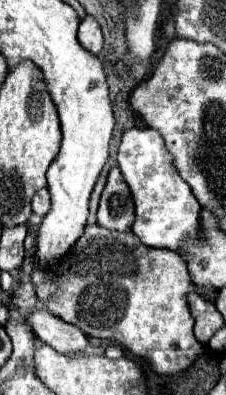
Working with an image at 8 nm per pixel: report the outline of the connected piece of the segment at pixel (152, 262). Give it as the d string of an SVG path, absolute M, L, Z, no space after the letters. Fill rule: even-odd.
M99 224L95 226L85 226L85 232L83 236L75 242L75 246L61 258L57 260L55 264L51 266L41 266L37 262L37 258L33 258L33 272L31 272L31 284L35 286L35 294L37 298L47 306L47 310L51 314L55 314L57 318L61 318L63 322L69 322L69 324L75 324L77 328L81 328L83 334L87 336L95 336L95 338L109 338L109 340L115 340L117 344L121 344L123 348L127 348L129 352L133 352L135 356L143 358L145 364L155 372L155 374L175 374L179 370L187 370L191 366L191 362L195 360L195 356L203 350L203 346L195 340L193 336L193 318L191 318L191 312L189 312L189 306L187 306L187 300L185 296L195 288L191 284L191 276L187 272L187 264L181 260L181 256L173 250L157 250L157 248L149 248L145 244L141 244L141 240L133 234L133 232L117 232L117 230L107 230Z

